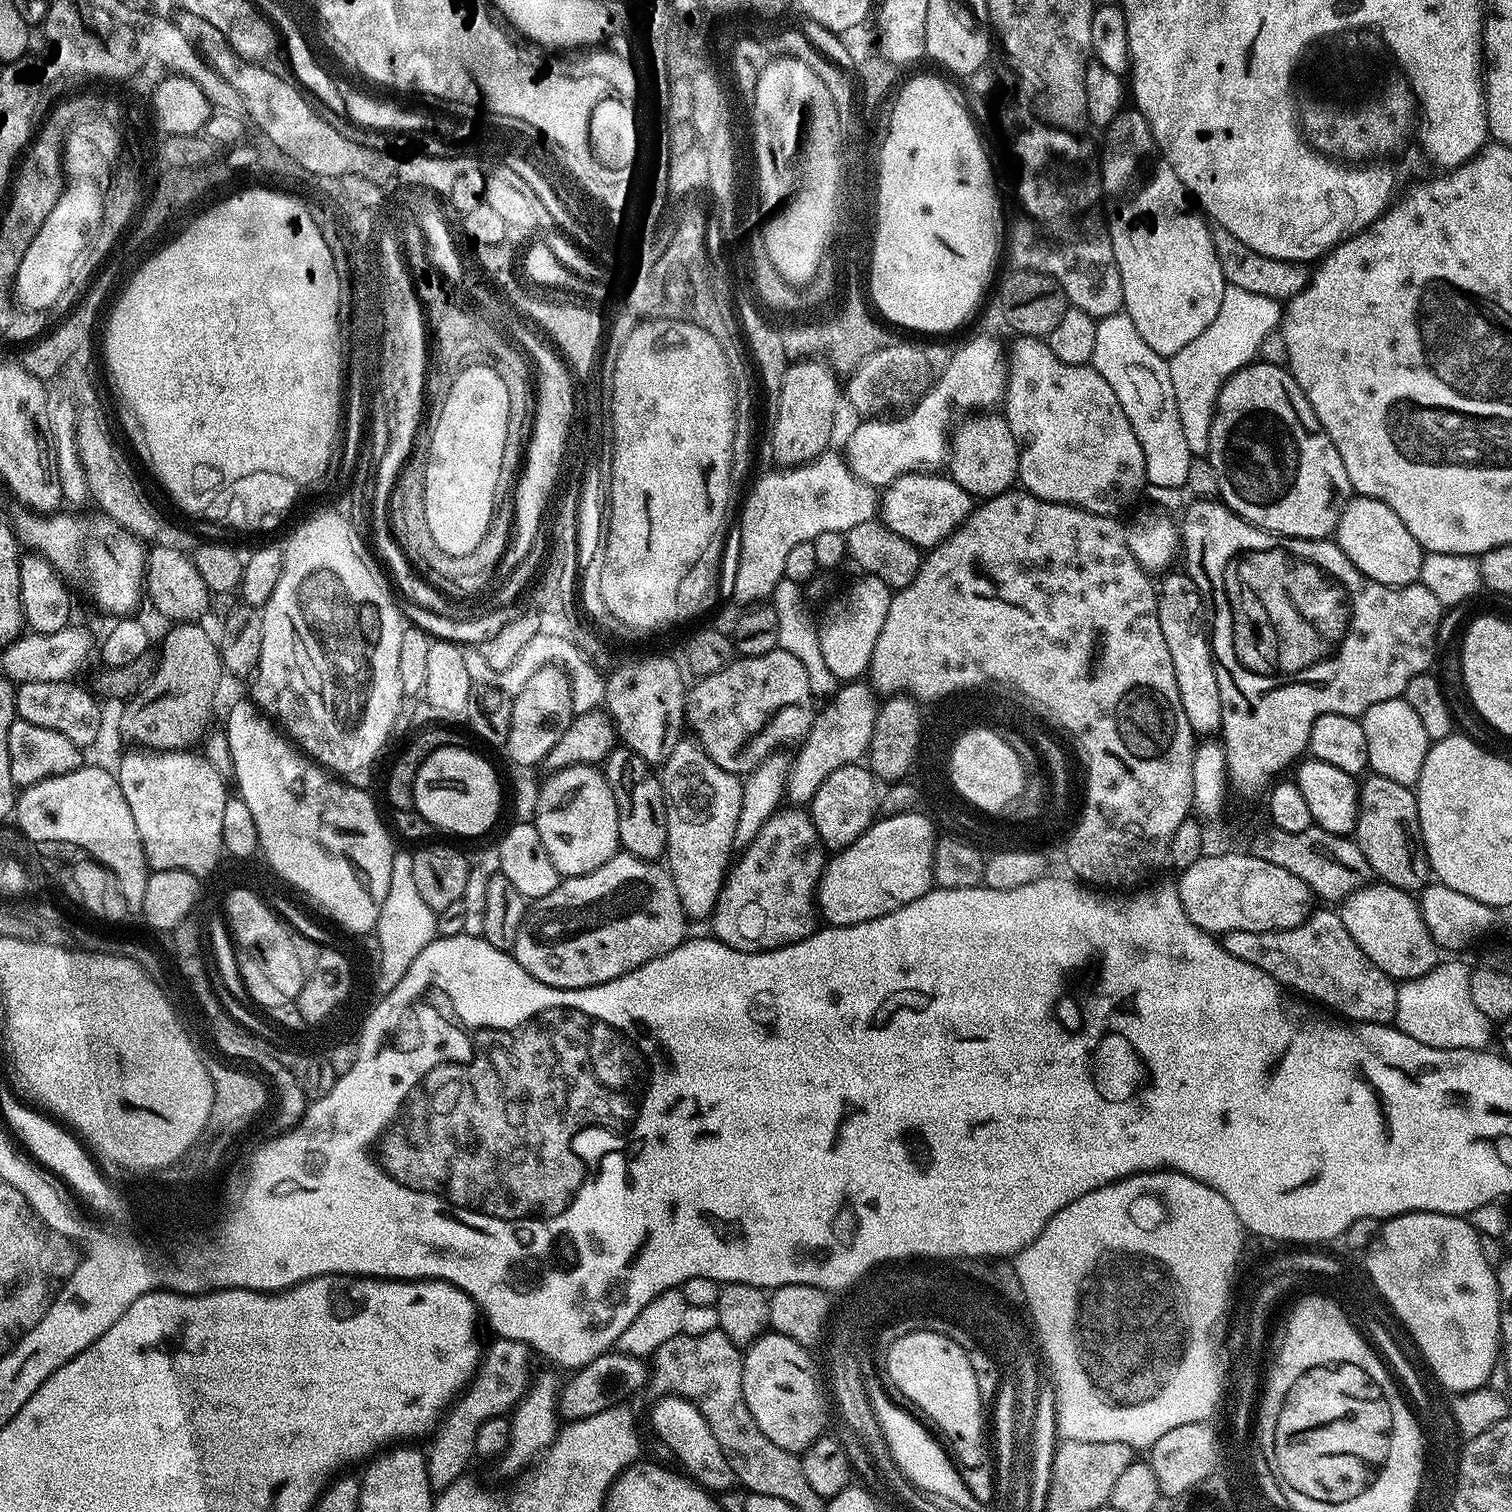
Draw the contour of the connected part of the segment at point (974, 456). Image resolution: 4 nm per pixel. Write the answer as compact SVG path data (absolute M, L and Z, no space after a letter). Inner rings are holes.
M1003 415L972 416L957 426L953 436L951 433L946 472L955 484L970 493L973 498L999 496L1017 483L1020 474L1019 457L1020 450L1016 447L1016 439L1014 434L1010 434L1010 426Z

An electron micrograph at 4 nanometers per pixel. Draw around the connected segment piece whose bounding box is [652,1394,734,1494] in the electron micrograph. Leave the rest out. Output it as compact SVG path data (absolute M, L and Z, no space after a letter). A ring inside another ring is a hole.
M667 1395L652 1408L652 1428L660 1435L660 1440L680 1459L679 1467L701 1488L713 1494L728 1494L733 1491L734 1477L730 1462L718 1446L718 1438L710 1434L710 1426L695 1403L680 1396Z

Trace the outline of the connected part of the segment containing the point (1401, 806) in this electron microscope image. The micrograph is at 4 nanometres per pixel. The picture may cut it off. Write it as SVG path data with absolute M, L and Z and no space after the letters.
M1375 774L1369 777L1360 784L1360 817L1356 820L1355 842L1377 881L1409 894L1420 894L1429 886L1433 874L1422 838L1416 793L1407 784L1390 782L1390 778Z

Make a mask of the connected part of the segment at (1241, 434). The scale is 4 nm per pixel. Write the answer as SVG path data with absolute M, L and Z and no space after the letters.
M1253 362L1239 368L1220 387L1216 408L1210 422L1210 446L1207 460L1214 466L1218 478L1219 499L1238 513L1247 524L1275 532L1277 536L1293 536L1303 540L1322 540L1336 530L1340 511L1353 495L1352 483L1346 474L1342 454L1330 442L1330 434L1318 422L1318 414L1310 406L1302 386L1287 367Z

